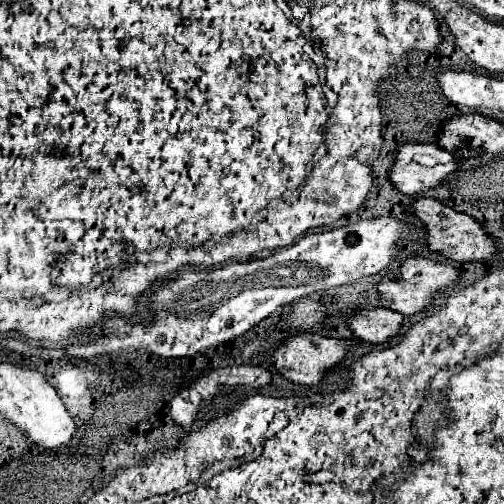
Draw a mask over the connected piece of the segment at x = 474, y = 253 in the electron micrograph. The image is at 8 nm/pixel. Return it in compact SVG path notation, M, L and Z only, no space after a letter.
M419 198L419 200L415 200L409 206L409 212L415 214L423 222L423 226L427 228L425 246L431 252L439 252L441 256L457 260L457 262L473 262L473 260L487 262L493 254L497 254L495 240L491 236L487 236L483 232L481 224L477 220L473 220L471 216L467 216L467 214L455 212L455 210L447 208L445 204L433 200L433 198Z

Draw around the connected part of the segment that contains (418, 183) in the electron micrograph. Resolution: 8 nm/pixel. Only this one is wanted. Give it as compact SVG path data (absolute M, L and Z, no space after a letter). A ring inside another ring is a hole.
M403 142L403 144L397 146L395 162L393 162L391 170L389 170L389 180L391 180L391 184L393 184L399 192L413 196L413 194L419 194L419 192L425 192L425 190L437 186L441 180L445 180L445 178L447 178L451 172L455 172L455 170L457 170L457 162L455 162L453 154L449 154L449 152L441 150L441 148L437 148L437 144L413 144L413 142ZM417 152L433 156L433 158L435 158L435 166L429 168L429 166L415 164L415 162L413 162L413 156L415 156Z

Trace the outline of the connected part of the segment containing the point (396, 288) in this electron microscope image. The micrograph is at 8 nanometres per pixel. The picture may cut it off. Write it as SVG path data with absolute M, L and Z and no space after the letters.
M407 256L401 262L399 278L397 280L381 278L381 282L377 284L377 292L379 292L379 300L383 308L389 308L403 316L411 316L415 312L427 310L431 306L431 298L435 296L435 292L445 288L447 284L455 284L455 280L457 280L457 270L453 266L439 264L421 256Z

